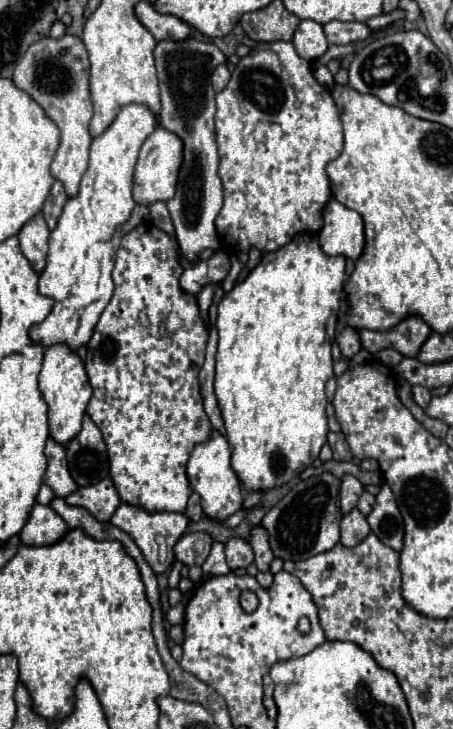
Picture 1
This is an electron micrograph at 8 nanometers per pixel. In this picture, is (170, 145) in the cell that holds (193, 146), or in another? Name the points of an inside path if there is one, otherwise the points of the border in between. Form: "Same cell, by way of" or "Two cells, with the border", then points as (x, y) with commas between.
Two cells, with the border (159, 127), (176, 134), (182, 141), (183, 146), (183, 160), (182, 165), (179, 167), (175, 196), (166, 202)

